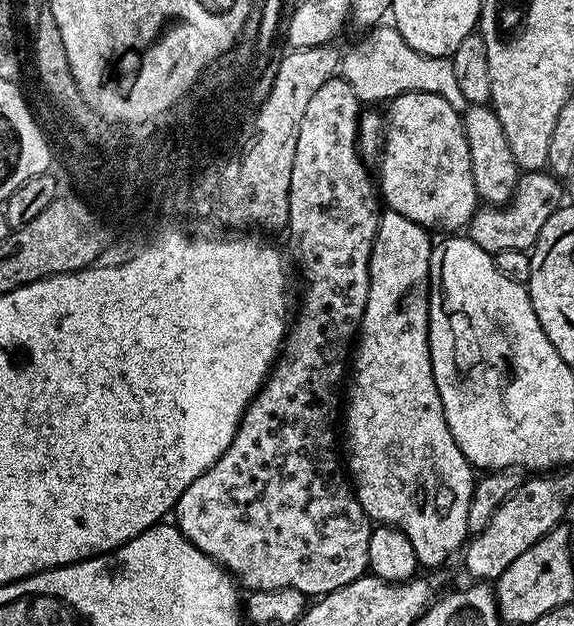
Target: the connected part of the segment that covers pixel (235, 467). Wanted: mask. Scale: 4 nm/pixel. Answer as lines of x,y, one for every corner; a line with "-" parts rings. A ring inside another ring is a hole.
336,75
336,76
334,76
334,77
330,77
330,78
329,78
329,80
327,80
327,82
326,82
326,83
324,83
324,84
323,84
323,86
322,86
322,87
321,87
321,88
320,88
320,89
319,89
319,90
317,90
317,92
315,92
315,93
314,93
314,95
313,95
313,100
312,100
312,101
310,101
310,103
309,103
309,108
307,108
307,109
306,109
306,111
305,111
305,120
304,120
304,121
303,121
303,122
301,122
301,131
300,131
300,133
298,133
298,135
297,135
297,155
296,155
296,156
295,156
295,158
294,158
294,159
293,159
293,179
289,179
289,215
288,215
288,216
287,216
287,223
286,223
286,228
287,228
287,229
288,229
288,230
290,230
290,229
291,229
291,253
292,253
292,254
291,254
291,253
290,253
290,256
291,256
291,257
292,257
292,258
293,258
293,261
294,261
294,257
293,257
293,256
295,256
295,261
296,261
296,263
297,263
297,264
299,264
299,269
300,269
300,271
301,271
301,272
303,272
303,277
304,277
304,279
305,279
305,280
307,280
307,286
305,286
305,287
304,287
304,289
303,289
303,302
301,302
301,303
300,303
300,305
299,305
299,302
298,302
298,305
297,305
297,312
296,312
296,313
295,313
295,314
294,314
294,317
293,317
293,320
292,320
292,321
291,321
291,322
290,322
290,325
289,325
289,328
288,328
288,331
287,331
287,340
286,340
286,341
284,341
284,343
283,343
283,348
282,348
282,350
281,350
281,352
280,352
280,354
279,354
279,356
278,356
278,358
277,358
277,360
276,360
276,362
275,362
275,364
274,364
274,365
272,365
272,366
271,366
271,371
270,371
270,374
269,374
269,376
268,376
268,379
267,379
267,381
266,381
266,383
265,383
265,384
263,384
263,385
262,385
262,387
261,387
261,388
260,388
260,389
259,389
259,393
258,393
258,395
256,395
256,397
255,397
255,398
253,398
253,400
252,400
252,401
251,401
251,402
250,402
250,403
249,403
249,407
248,407
248,408
247,408
247,409
246,409
246,411
244,411
244,412
243,412
243,418
242,418
242,419
240,419
240,420
239,420
239,430
238,430
238,431
237,431
237,435
233,435
233,443
229,443
229,447
228,447
228,448
227,448
227,450
226,450
226,451
225,451
225,455
221,455
221,459
217,459
217,463
213,463
213,467
209,467
209,468
208,468
208,469
207,469
207,470
206,470
206,471
204,471
204,473
203,473
203,474
201,474
201,476
200,476
200,477
198,477
198,478
197,478
197,479
193,479
193,483
189,483
189,487
185,487
185,491
184,491
184,492
183,492
183,494
182,494
182,495
181,495
181,499
180,499
180,500
179,500
179,501
178,501
178,503
176,503
176,505
175,505
175,508
174,508
174,510
173,510
173,521
174,521
174,524
176,524
176,525
178,525
178,526
179,526
179,530
181,530
181,531
182,531
182,533
183,533
183,534
184,534
184,535
186,535
186,537
188,537
188,538
189,538
189,539
190,539
190,541
192,541
192,542
193,542
193,544
195,544
195,546
197,546
197,548
199,548
199,549
200,549
200,550
201,550
201,552
202,552
202,553
204,553
204,555
206,555
206,556
207,556
207,557
209,557
209,558
211,558
211,560
213,560
213,561
217,561
217,562
219,562
219,564
220,564
220,565
222,565
222,566
223,566
223,568
224,568
224,569
226,569
226,570
227,570
227,572
228,572
228,573
230,573
230,574
232,574
232,575
233,575
233,576
234,576
234,578
235,578
235,580
236,580
236,582
238,582
238,584
239,584
239,585
240,585
240,586
242,586
242,588
243,588
243,589
244,589
244,590
247,590
247,591
254,591
254,590
257,590
257,589
296,589
296,590
297,590
297,591
301,591
301,592
302,592
302,593
304,593
304,594
305,594
305,595
322,595
322,594
324,594
324,593
332,593
332,592
333,592
333,591
337,591
337,587
345,587
345,583
353,583
353,582
354,582
354,581
355,581
355,580
357,580
357,579
358,579
358,578
359,578
359,577
362,577
362,576
364,576
364,574
366,574
366,573
367,573
367,572
368,572
368,568
367,568
367,560
368,560
368,559
369,559
369,539
370,539
370,538
371,538
371,531
372,531
372,528
373,528
373,522
372,522
372,520
371,520
371,518
370,518
370,517
368,517
368,516
367,516
367,513
366,513
366,512
365,512
365,510
364,510
364,509
363,509
363,508
362,508
362,507
361,507
361,503
360,503
360,502
359,502
359,500
358,500
358,499
356,499
356,497
355,497
355,491
354,491
354,488
353,488
353,486
352,486
352,484
351,484
351,482
350,482
350,480
349,480
349,477
348,477
348,474
347,474
347,473
346,473
346,472
345,472
345,469
344,469
344,466
343,466
343,465
342,465
342,464
341,464
341,461
340,461
340,458
339,458
339,461
338,461
338,459
337,459
337,458
335,458
335,420
337,420
337,419
338,419
338,417
339,417
339,420
340,420
340,417
341,417
341,397
340,397
340,393
341,393
341,386
342,386
342,385
343,385
343,384
344,384
344,381
345,381
345,378
346,378
346,377
347,377
347,376
348,376
348,373
349,373
349,358
350,358
350,357
351,357
351,356
352,356
352,353
353,353
353,342
354,342
354,341
355,341
355,340
356,340
356,337
357,337
357,334
358,334
358,331
359,331
359,324
361,324
361,322
362,322
362,321
363,321
363,316
364,316
364,315
365,315
365,307
366,307
366,306
367,306
367,300
368,300
368,299
369,299
369,283
370,283
370,282
371,282
371,276
370,276
370,275
369,275
369,259
370,259
370,258
371,258
371,252
372,252
372,251
373,251
373,243
374,243
374,242
375,242
375,236
376,236
376,235
377,235
377,227
378,227
378,226
379,226
379,219
380,219
380,216
381,216
381,193
380,193
380,190
379,190
379,189
378,189
378,188
377,188
377,185
376,185
376,182
375,182
375,181
374,181
374,180
373,180
373,173
372,173
372,170
371,170
371,173
370,173
370,171
369,171
369,170
367,170
367,167
369,167
369,165
368,165
368,162
367,162
367,161
366,161
366,160
364,160
364,159
363,159
363,157
361,157
361,156
360,156
360,151
359,151
359,143
358,143
358,125
359,125
359,119
360,119
360,114
361,114
361,102
360,102
360,100
359,100
359,97
358,97
358,96
357,96
357,94
355,94
355,92
354,92
354,91
353,91
353,87
351,87
351,86
350,86
350,85
349,85
349,83
348,83
348,82
347,82
347,81
344,81
344,80
343,80
343,78
342,78
342,76
339,76
339,75

